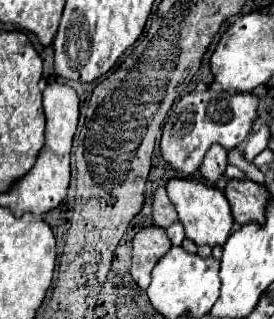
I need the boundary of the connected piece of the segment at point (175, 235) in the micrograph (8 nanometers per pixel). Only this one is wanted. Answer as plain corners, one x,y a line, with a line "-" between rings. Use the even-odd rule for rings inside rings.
179,221
174,222
166,229
167,235
170,238
172,245
179,246
182,244
185,233
182,224

